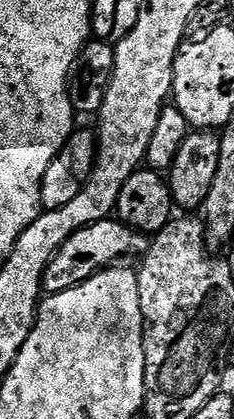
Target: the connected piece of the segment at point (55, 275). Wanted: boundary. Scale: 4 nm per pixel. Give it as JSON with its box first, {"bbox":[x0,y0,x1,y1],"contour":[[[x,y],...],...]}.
{"bbox":[42,217,147,295],"contour":[[[113,217],[100,220],[96,224],[88,224],[88,228],[72,232],[72,236],[68,236],[64,244],[60,244],[56,256],[52,256],[52,260],[44,268],[42,289],[47,295],[52,295],[64,292],[68,288],[76,288],[84,280],[88,280],[108,266],[115,265],[119,260],[141,259],[147,245],[147,235],[135,232],[133,228],[125,226]]]}

